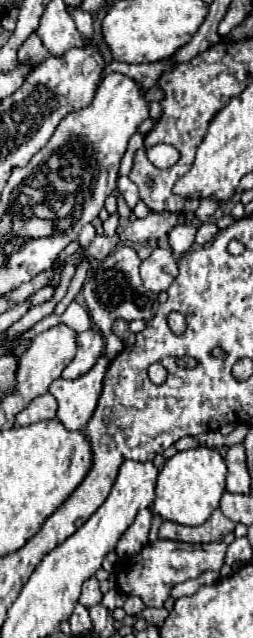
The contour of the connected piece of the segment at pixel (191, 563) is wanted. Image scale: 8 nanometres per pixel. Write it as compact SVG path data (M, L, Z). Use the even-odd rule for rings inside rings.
M156 540L148 544L136 556L120 560L116 566L116 580L124 594L140 596L146 606L162 608L166 598L170 596L170 590L176 584L186 582L190 578L198 578L206 570L220 572L220 568L224 566L224 554L226 554L224 542L184 544L184 542L174 542L174 540Z

